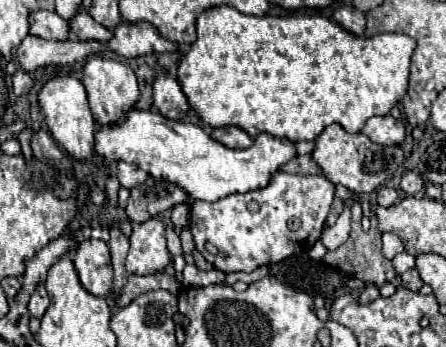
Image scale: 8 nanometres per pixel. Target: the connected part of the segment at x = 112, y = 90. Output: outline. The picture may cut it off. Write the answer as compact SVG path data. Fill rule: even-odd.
M100 56L90 58L84 64L82 74L84 74L82 84L86 86L86 92L88 92L88 104L98 122L114 122L114 118L118 118L118 114L122 114L122 110L128 110L130 106L134 106L140 96L138 84L136 84L136 74L130 70L130 66L126 66L118 60L100 58Z

